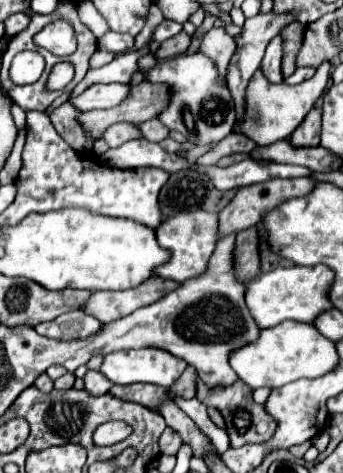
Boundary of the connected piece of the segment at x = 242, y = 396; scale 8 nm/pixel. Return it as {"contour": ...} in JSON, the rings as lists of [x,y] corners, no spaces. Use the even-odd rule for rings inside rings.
{"contour":[[[198,381],[198,395],[196,397],[202,403],[212,405],[222,411],[226,425],[228,425],[228,435],[230,435],[232,447],[242,447],[246,443],[268,443],[268,439],[272,439],[272,435],[276,433],[276,421],[270,415],[266,415],[264,407],[252,399],[252,391],[254,389],[248,387],[244,381],[238,381],[226,389],[208,389],[208,387],[204,387],[202,381]]]}

